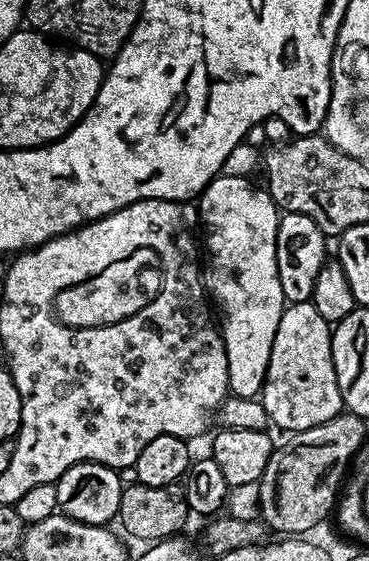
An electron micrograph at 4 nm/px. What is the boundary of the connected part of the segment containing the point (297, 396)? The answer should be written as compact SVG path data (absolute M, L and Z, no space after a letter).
M297 301L284 308L281 323L277 323L277 335L273 335L273 351L269 355L269 367L261 394L267 420L272 426L287 429L288 434L300 433L309 431L309 427L317 427L317 423L329 423L329 419L344 412L341 387L337 387L337 371L333 367L331 354L332 332L332 326L321 319L317 307L313 307L310 301Z

